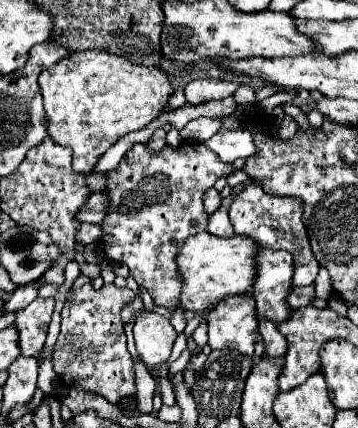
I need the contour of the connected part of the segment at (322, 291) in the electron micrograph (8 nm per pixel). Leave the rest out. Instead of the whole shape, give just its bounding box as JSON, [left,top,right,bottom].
[314,270,332,300]

